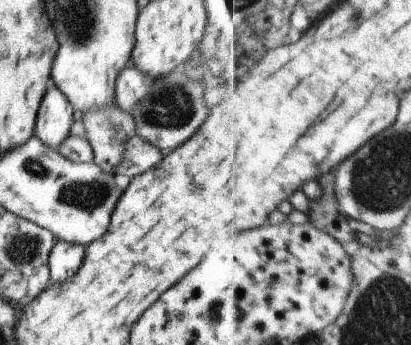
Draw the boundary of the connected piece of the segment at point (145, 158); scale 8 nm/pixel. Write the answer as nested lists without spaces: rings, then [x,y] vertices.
[[[134,136],[126,142],[123,160],[113,171],[114,175],[135,178],[156,167],[163,159],[163,153],[146,140]]]

